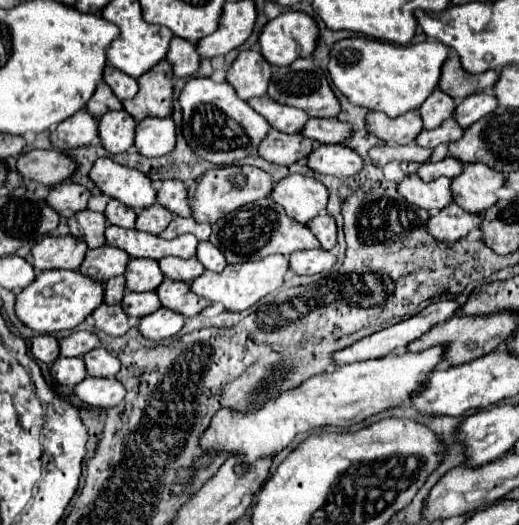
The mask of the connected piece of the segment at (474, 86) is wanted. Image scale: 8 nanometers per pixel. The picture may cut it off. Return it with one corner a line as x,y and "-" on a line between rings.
452,54
444,66
442,66
442,76
438,82
438,88
448,94
450,98
466,98
468,94
474,92
490,92
492,86
496,84
498,74
494,70
486,70
484,74
466,74
460,66
460,60
456,54

